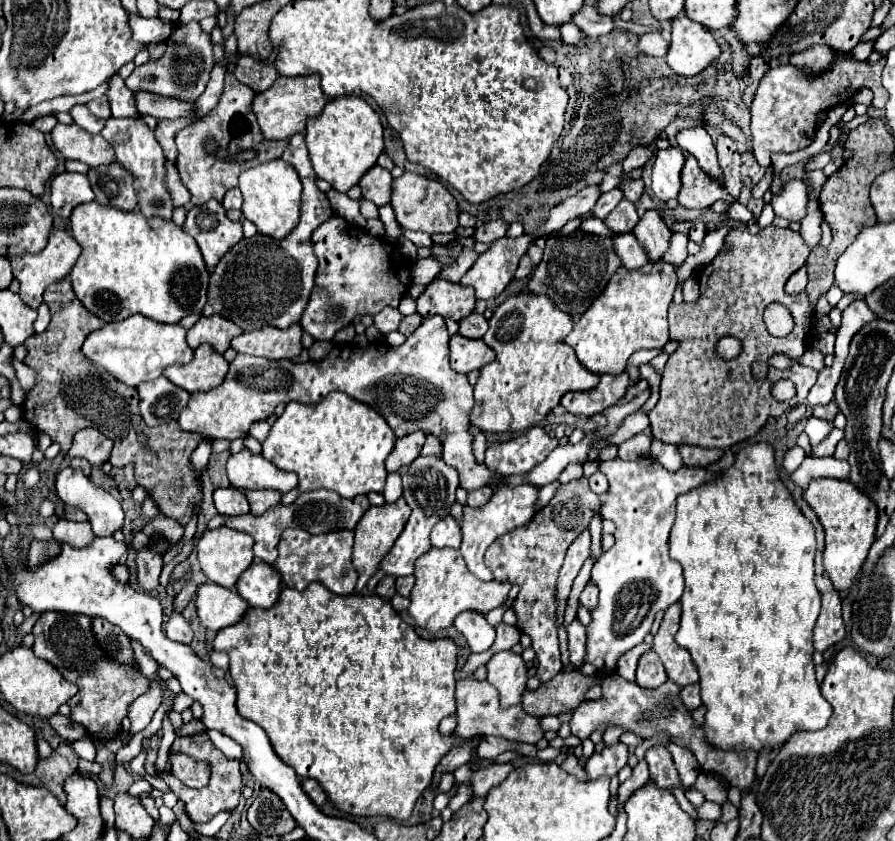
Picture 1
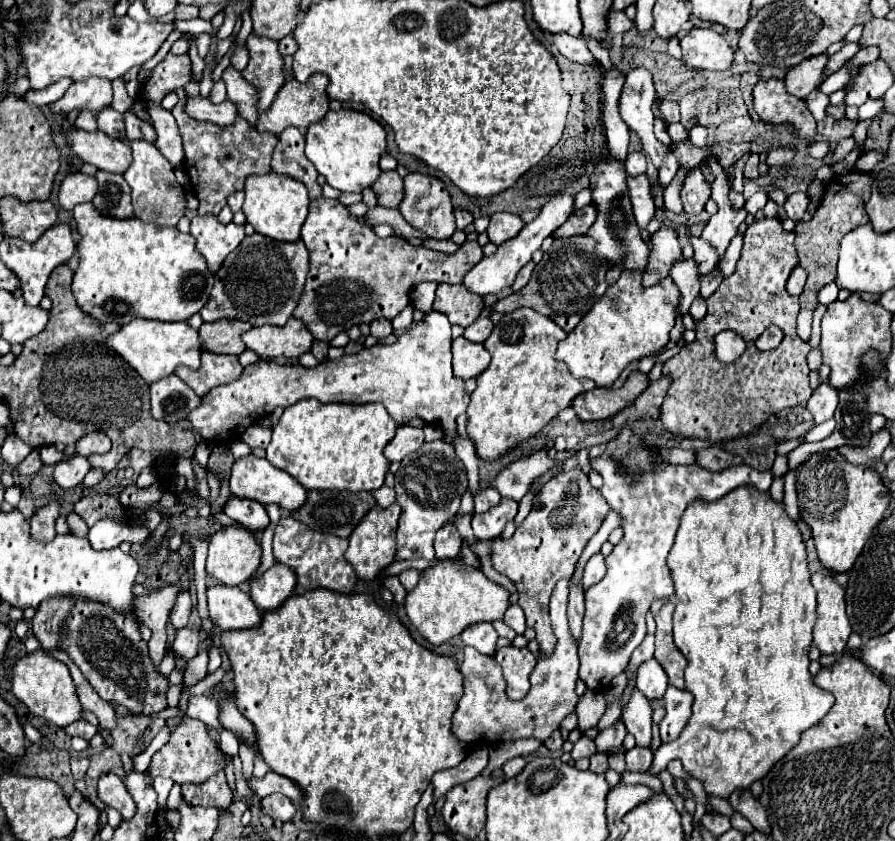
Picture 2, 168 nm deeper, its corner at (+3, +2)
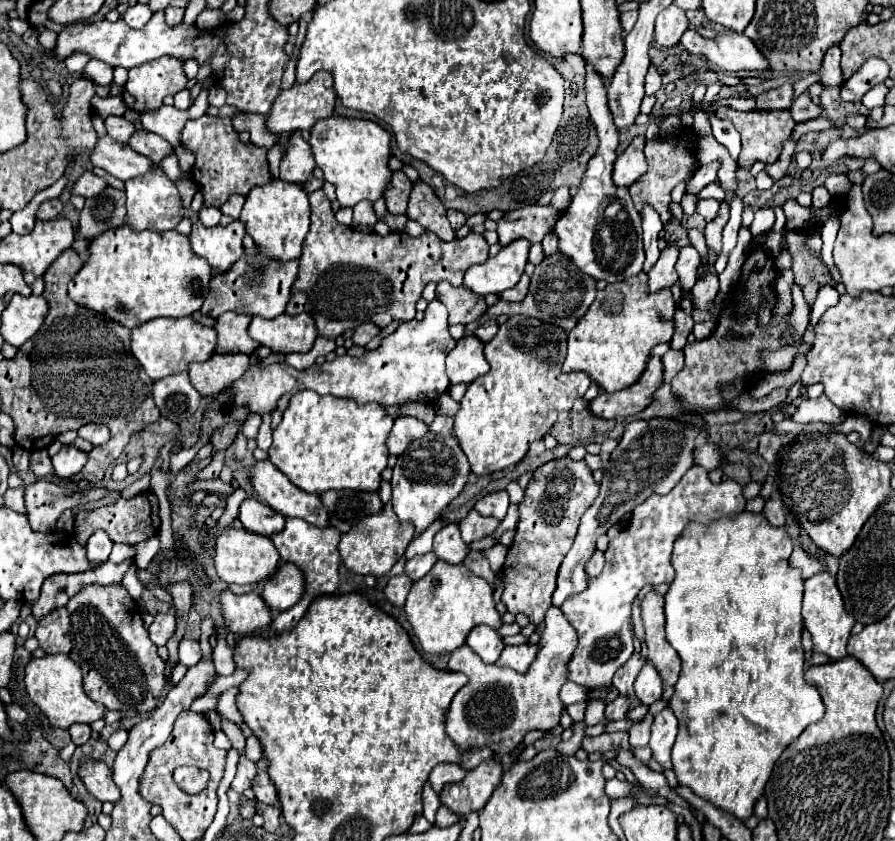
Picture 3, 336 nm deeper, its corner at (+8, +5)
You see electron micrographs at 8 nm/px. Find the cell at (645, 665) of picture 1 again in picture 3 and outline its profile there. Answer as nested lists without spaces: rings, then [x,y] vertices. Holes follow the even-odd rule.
[[[646,664],[644,670],[640,670],[640,674],[634,682],[634,694],[640,700],[640,704],[646,704],[646,706],[650,706],[662,698],[662,682],[652,664]]]

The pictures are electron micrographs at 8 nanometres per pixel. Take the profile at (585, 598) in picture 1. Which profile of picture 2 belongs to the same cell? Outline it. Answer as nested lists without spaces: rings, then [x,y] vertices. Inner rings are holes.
[[[595,553],[587,565],[585,565],[585,575],[581,579],[583,583],[583,589],[587,591],[589,587],[593,587],[597,581],[601,581],[605,575],[605,561],[603,561],[603,555],[601,553]]]

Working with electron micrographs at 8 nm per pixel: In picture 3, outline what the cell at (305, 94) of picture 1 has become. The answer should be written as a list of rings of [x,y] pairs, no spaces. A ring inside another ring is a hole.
[[[318,72],[312,76],[310,82],[306,84],[294,84],[288,90],[282,90],[278,94],[278,98],[274,100],[274,106],[268,114],[268,128],[274,134],[292,134],[298,130],[312,130],[312,126],[322,120],[322,118],[330,118],[334,112],[334,104],[336,104],[336,92],[334,92],[334,80],[332,74],[328,72]]]

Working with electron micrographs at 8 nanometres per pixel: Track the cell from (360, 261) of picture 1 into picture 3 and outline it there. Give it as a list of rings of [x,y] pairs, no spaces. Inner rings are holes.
[[[322,190],[308,194],[308,198],[312,224],[304,240],[300,272],[292,286],[286,314],[312,314],[320,336],[338,338],[362,322],[374,322],[378,328],[394,320],[408,322],[414,318],[416,302],[428,282],[448,280],[454,286],[462,286],[466,270],[488,258],[488,242],[482,234],[468,234],[452,242],[444,242],[432,232],[424,232],[418,238],[406,232],[392,232],[388,236],[378,236],[376,232],[364,234],[336,222],[330,200]]]

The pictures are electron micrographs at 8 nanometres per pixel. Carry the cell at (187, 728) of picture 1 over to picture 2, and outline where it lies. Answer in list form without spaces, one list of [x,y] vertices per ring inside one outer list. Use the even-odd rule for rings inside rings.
[[[75,601],[67,629],[69,633],[63,637],[63,649],[101,699],[119,701],[119,705],[129,711],[143,715],[157,715],[167,709],[169,683],[159,671],[155,671],[135,619],[123,617],[93,601]]]

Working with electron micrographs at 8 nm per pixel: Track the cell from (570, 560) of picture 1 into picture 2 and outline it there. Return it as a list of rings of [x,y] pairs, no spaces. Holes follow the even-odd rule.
[[[569,577],[557,581],[551,603],[549,603],[549,617],[553,631],[557,635],[557,647],[551,657],[539,657],[533,673],[531,673],[531,691],[521,701],[509,701],[505,697],[505,681],[501,675],[499,665],[493,657],[477,653],[473,647],[465,647],[463,663],[459,671],[463,673],[463,697],[457,703],[453,713],[453,731],[467,747],[491,745],[499,741],[515,741],[535,737],[545,741],[551,733],[559,727],[563,717],[567,717],[577,703],[575,681],[579,671],[579,657],[577,657],[577,643],[569,635],[567,625],[567,599],[569,599]]]

